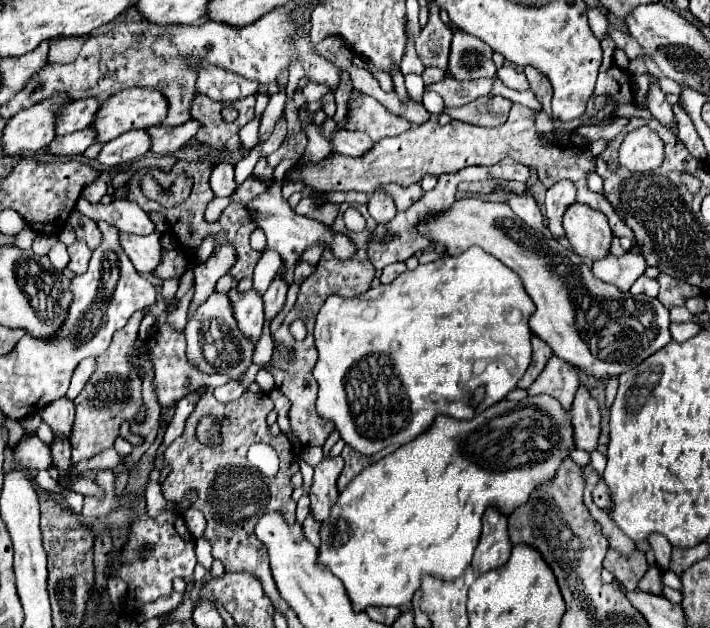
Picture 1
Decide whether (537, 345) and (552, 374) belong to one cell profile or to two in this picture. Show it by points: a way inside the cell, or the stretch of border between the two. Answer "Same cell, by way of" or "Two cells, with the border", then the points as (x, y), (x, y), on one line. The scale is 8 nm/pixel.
Two cells, with the border (527, 389), (534, 383), (534, 380), (537, 380), (537, 377), (540, 375), (540, 372), (542, 372), (542, 370), (546, 367), (548, 360), (553, 355)

